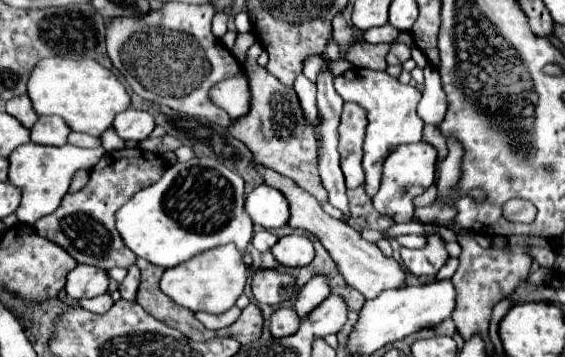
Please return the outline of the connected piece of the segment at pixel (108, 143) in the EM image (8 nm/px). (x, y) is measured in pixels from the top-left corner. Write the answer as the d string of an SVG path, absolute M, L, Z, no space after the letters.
M108 129L108 131L100 137L100 141L102 141L102 147L104 147L106 151L114 151L114 149L122 149L122 147L124 147L124 141L116 135L114 129Z

